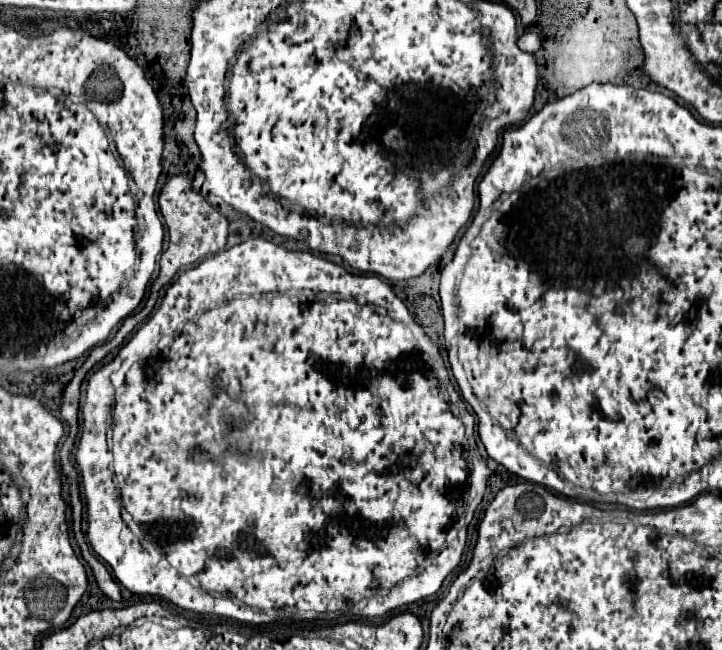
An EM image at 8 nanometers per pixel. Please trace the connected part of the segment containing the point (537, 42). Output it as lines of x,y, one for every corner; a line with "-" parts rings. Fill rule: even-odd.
527,31
527,33
523,33
523,35
517,39
517,43
519,43
519,49
521,49
521,51
535,53
535,51
541,47
541,37
539,37
535,31

